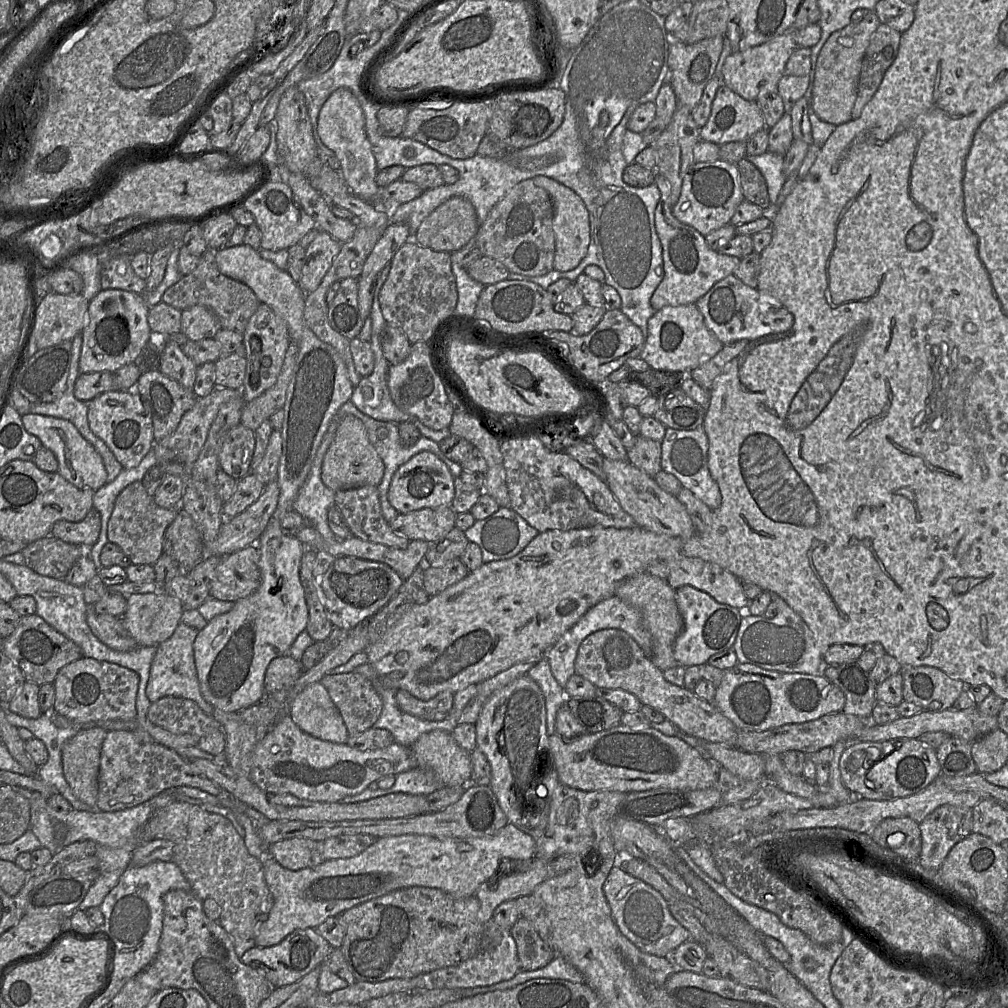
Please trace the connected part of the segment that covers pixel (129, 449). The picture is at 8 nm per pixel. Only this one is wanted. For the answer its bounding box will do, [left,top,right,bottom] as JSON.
[87,390,154,469]

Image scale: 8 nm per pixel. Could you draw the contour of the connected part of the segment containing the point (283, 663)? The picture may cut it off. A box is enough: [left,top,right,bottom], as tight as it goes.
[264,655,302,695]

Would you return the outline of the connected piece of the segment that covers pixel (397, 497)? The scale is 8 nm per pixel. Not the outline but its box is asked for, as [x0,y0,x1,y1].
[388,451,455,513]

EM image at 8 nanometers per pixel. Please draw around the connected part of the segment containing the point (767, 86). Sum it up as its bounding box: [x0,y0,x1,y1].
[722,27,797,101]

